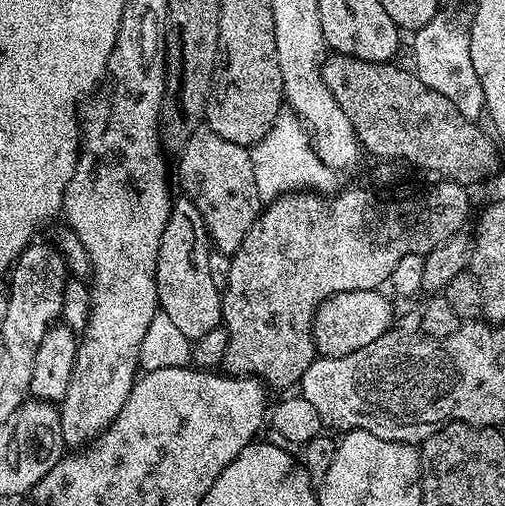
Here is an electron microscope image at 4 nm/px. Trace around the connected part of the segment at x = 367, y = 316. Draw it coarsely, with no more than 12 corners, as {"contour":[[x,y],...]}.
{"contour":[[381,289],[343,291],[313,316],[318,354],[351,355],[394,328]]}

